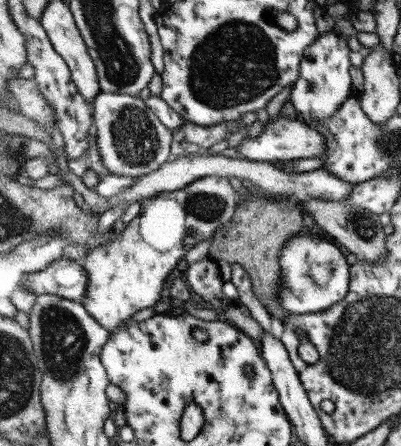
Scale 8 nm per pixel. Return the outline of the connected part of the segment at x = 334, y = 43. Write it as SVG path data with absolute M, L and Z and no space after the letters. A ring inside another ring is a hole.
M337 28L324 33L317 42L311 44L301 62L300 78L294 85L290 101L295 107L299 118L313 118L324 122L335 116L353 92L352 66L350 65L350 46L341 36Z

